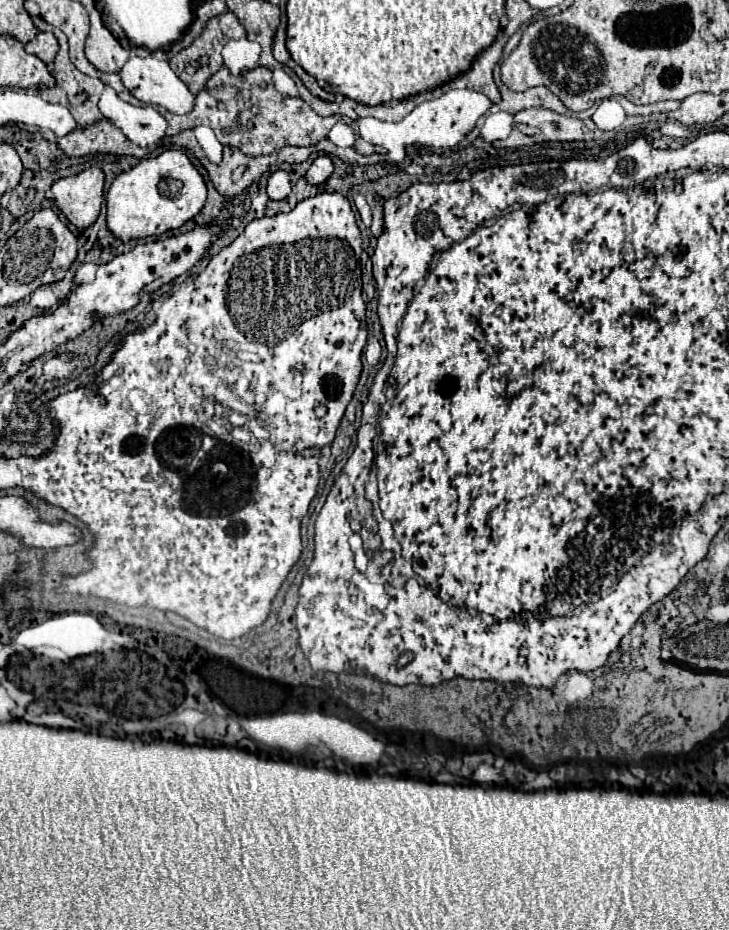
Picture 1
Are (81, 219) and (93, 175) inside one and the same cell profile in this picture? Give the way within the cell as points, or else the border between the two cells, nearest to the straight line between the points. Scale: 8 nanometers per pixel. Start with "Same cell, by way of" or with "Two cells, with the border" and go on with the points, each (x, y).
Same cell, by way of (87, 210)

